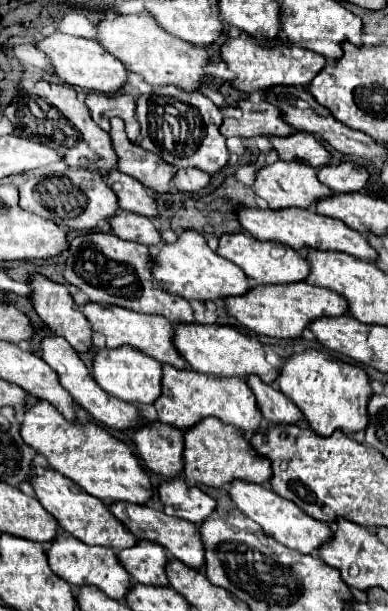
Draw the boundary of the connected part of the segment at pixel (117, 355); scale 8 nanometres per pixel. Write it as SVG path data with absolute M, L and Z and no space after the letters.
M117 347L115 351L111 349L99 349L93 355L93 379L99 383L99 387L117 399L123 399L127 403L153 403L161 395L161 363L155 363L155 359L147 359L143 351L135 351L133 347Z

